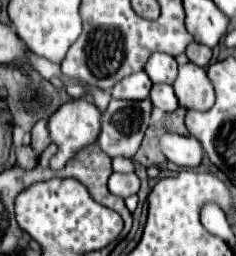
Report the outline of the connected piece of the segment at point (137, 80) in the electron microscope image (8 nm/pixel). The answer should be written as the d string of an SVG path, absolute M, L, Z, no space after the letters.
M138 71L134 75L128 75L126 79L118 81L112 87L112 97L114 99L130 99L130 101L140 101L140 99L148 99L152 81L144 71Z

